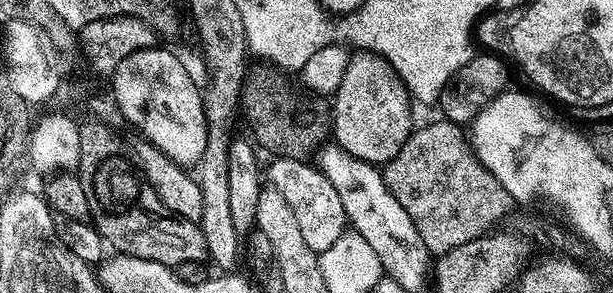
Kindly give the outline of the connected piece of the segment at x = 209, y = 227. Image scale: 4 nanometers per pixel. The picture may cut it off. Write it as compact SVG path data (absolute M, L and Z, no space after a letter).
M217 129L210 130L209 144L207 149L203 149L203 157L192 164L191 174L195 185L199 185L199 193L203 193L203 217L199 224L203 233L205 250L208 258L213 258L212 266L222 272L229 273L243 255L243 239L235 229L235 221L231 221L231 201L227 190L227 139L217 132Z

